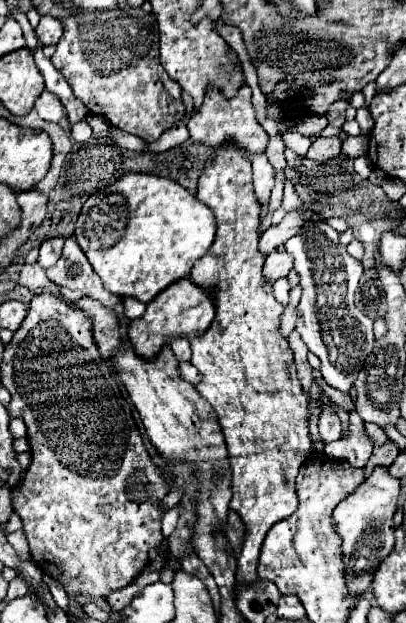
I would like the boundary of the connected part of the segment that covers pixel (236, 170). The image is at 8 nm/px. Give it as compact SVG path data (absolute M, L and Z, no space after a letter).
M232 140L220 146L216 150L216 158L212 158L212 162L208 162L204 172L200 174L196 198L214 212L218 230L212 250L208 250L192 266L190 280L202 290L208 290L212 294L216 318L202 336L190 338L192 348L190 364L196 366L204 376L204 380L196 386L196 390L202 398L206 398L212 404L226 438L228 460L232 468L232 492L234 492L230 508L236 510L246 524L246 538L242 544L242 554L238 558L236 578L238 582L250 582L256 578L258 554L264 536L276 522L288 518L298 508L294 478L298 476L298 470L302 462L308 458L312 446L308 436L308 396L302 392L300 380L296 376L294 354L288 344L288 338L282 336L278 330L284 304L276 302L272 294L272 284L264 282L262 276L262 266L266 260L266 256L258 250L262 204L254 194L252 166L248 152L240 150L240 146L236 148Z

